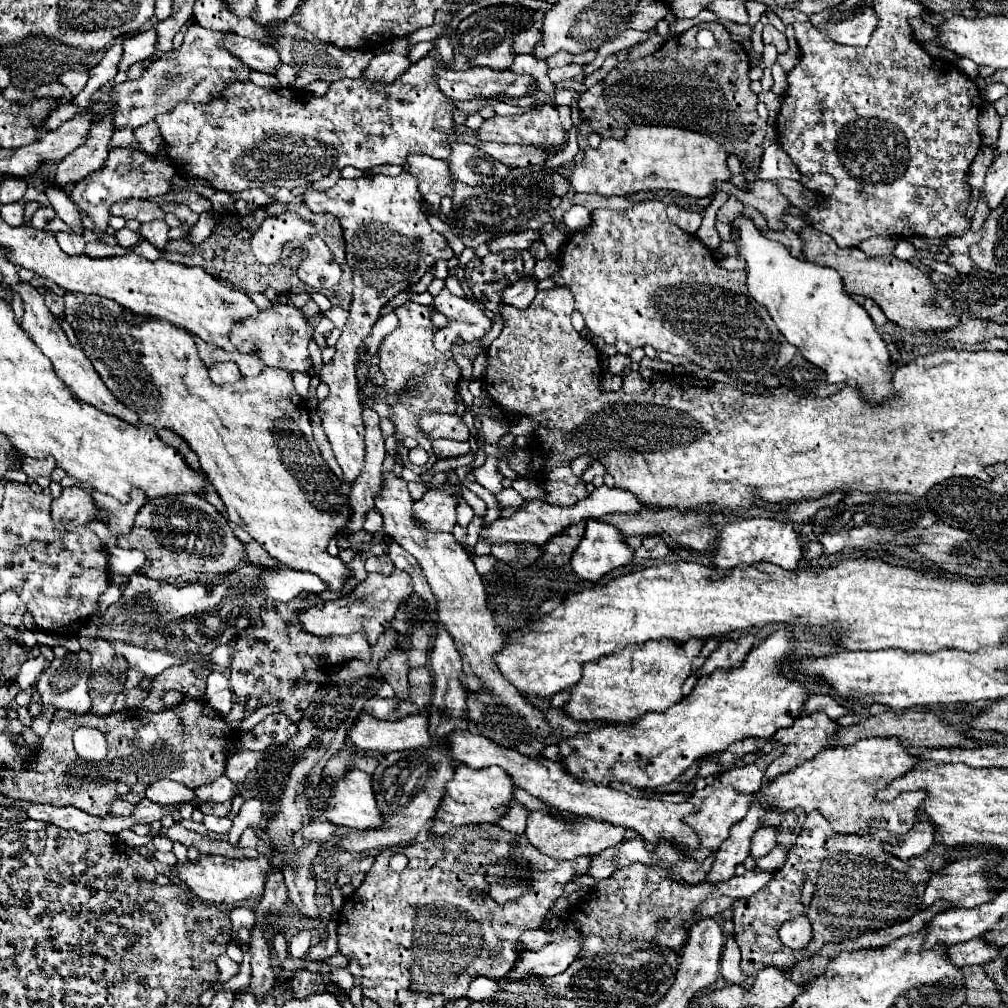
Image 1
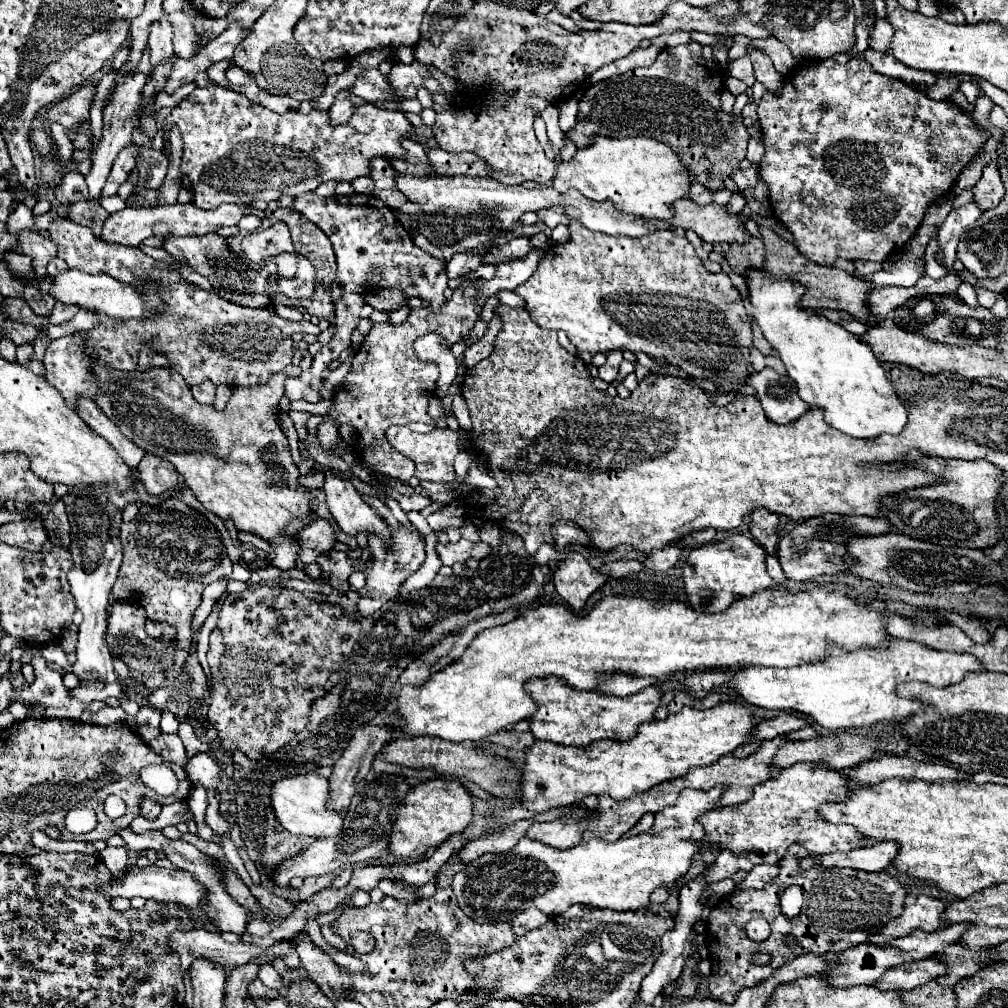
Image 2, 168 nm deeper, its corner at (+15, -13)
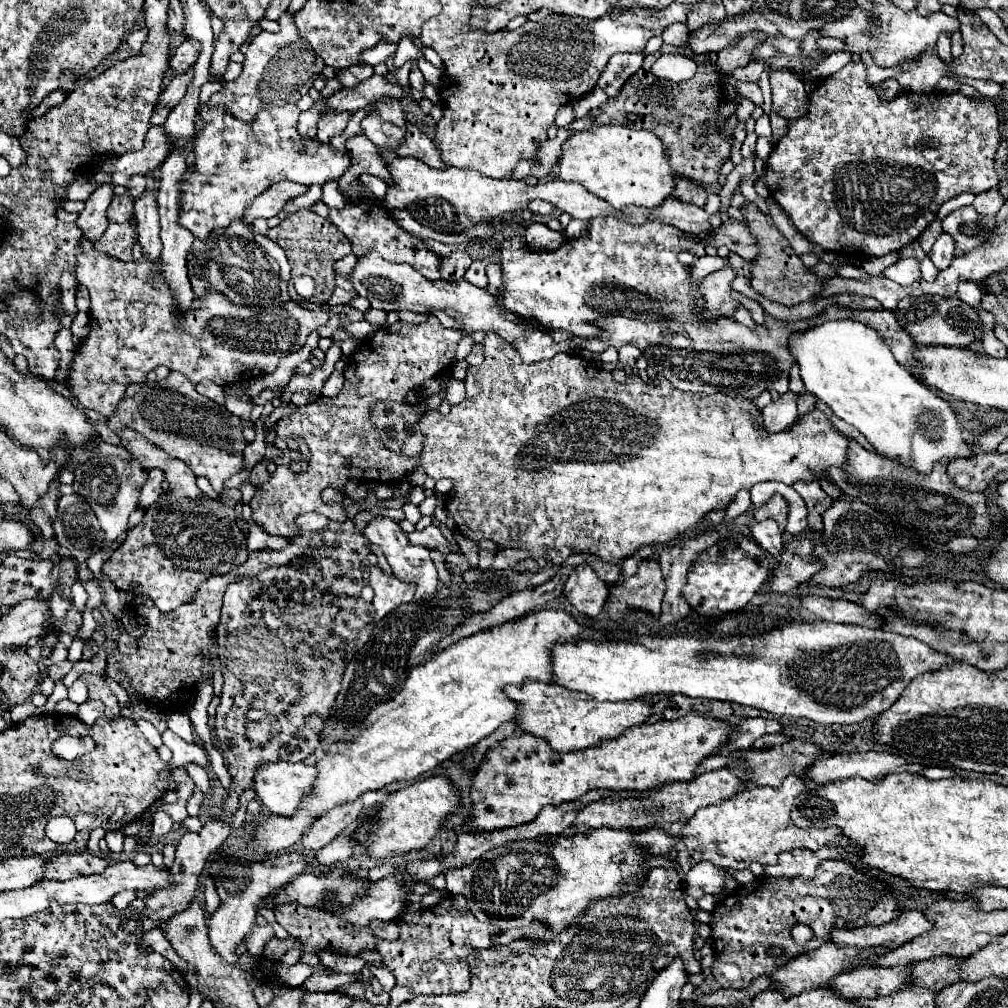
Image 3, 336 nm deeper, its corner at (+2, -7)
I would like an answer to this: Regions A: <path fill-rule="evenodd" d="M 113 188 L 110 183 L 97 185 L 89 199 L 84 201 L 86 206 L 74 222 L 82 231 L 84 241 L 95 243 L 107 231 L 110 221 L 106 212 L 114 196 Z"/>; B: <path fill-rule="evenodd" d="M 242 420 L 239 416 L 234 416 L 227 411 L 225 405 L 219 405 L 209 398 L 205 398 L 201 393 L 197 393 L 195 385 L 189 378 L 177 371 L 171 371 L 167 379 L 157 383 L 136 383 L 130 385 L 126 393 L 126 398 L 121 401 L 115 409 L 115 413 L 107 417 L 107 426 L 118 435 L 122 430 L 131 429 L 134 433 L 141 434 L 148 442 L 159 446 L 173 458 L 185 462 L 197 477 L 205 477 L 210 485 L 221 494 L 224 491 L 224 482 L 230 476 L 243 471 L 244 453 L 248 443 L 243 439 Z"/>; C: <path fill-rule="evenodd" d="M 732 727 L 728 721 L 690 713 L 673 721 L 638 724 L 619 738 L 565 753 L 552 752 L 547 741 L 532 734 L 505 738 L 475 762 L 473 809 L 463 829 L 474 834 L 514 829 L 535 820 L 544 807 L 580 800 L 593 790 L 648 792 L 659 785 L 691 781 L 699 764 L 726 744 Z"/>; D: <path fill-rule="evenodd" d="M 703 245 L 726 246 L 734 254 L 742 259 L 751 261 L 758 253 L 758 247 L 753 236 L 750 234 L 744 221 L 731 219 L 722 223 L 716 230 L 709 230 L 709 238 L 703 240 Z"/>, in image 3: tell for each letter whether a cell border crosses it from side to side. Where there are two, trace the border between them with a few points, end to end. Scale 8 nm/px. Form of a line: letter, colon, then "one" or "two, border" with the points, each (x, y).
A: one
B: one
C: one
D: one

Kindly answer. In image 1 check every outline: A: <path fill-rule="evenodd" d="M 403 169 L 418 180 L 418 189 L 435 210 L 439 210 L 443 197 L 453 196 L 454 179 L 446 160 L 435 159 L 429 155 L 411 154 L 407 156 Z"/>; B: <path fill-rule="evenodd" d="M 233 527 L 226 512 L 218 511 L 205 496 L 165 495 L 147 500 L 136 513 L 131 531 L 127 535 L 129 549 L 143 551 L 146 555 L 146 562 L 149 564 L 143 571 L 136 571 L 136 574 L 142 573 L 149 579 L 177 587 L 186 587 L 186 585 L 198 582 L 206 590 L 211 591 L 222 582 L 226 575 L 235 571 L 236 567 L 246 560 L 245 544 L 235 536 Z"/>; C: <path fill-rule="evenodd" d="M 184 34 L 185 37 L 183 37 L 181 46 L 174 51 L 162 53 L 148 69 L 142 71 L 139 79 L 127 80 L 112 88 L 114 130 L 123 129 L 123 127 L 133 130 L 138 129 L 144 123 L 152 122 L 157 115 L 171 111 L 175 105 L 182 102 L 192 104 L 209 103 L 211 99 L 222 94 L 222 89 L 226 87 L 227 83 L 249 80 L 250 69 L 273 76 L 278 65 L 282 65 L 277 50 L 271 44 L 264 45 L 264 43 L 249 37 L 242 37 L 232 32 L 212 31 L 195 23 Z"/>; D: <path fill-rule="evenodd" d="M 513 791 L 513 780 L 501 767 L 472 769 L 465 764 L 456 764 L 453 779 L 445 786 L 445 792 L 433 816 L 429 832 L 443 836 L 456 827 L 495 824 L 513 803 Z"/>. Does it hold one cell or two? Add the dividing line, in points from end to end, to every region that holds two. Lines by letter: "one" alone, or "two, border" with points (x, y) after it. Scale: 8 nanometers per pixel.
A: one
B: one
C: two, border (226, 34), (217, 43), (250, 68)
D: one

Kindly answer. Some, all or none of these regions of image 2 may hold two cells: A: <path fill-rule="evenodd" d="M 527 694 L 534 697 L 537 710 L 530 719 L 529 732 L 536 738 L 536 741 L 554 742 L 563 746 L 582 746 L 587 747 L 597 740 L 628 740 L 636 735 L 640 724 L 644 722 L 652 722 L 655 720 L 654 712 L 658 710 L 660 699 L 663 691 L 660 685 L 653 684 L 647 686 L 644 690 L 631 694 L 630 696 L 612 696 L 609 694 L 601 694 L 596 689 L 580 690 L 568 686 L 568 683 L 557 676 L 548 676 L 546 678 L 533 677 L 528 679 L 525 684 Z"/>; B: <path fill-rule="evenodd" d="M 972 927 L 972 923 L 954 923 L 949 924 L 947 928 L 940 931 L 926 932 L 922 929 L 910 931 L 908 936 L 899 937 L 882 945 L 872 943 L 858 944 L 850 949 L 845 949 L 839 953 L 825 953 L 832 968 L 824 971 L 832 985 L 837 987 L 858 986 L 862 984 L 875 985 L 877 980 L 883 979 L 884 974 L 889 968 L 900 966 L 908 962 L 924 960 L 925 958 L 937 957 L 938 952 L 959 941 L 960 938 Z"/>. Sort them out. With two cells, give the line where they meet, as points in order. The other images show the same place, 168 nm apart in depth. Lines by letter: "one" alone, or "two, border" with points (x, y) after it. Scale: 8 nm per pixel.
A: one
B: one

